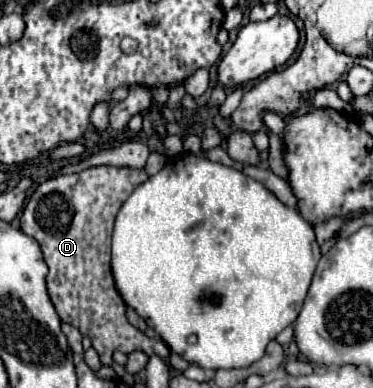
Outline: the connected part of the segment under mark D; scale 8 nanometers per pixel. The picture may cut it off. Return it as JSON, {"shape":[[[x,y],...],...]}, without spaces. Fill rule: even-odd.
{"shape":[[[96,166],[76,174],[58,174],[42,182],[24,206],[20,228],[24,234],[38,240],[44,262],[48,264],[48,294],[62,322],[76,326],[82,336],[92,340],[104,366],[112,366],[112,352],[124,342],[124,352],[152,352],[152,340],[130,326],[124,312],[126,304],[114,284],[96,280],[114,280],[110,270],[110,238],[116,214],[134,192],[136,186],[148,180],[144,170]]]}

